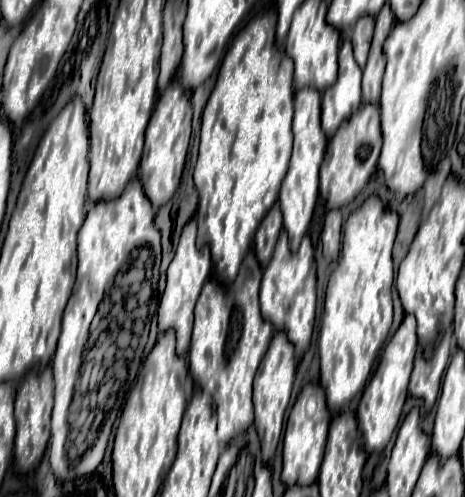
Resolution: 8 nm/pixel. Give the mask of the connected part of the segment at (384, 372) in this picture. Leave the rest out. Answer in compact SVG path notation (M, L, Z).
M405 314L399 328L391 336L391 340L385 344L381 360L379 360L369 384L365 386L361 402L357 406L359 430L363 432L363 448L367 452L381 452L399 424L401 410L403 410L403 404L407 398L407 384L409 384L411 370L413 370L413 358L415 358L417 344L419 342L417 342L417 334L415 334L415 320L413 320L413 316Z

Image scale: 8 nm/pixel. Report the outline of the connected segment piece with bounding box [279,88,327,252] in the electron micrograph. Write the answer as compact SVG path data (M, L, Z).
M299 88L295 92L295 116L293 116L293 154L289 160L287 174L279 192L279 206L283 212L283 226L289 234L289 246L297 250L305 236L319 192L319 166L325 154L327 138L321 130L321 94L315 88Z

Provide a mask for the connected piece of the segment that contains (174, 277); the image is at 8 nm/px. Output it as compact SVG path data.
M191 218L181 230L175 256L167 268L167 286L165 286L165 292L159 302L159 310L157 310L159 312L159 332L173 328L177 332L177 352L181 354L187 354L189 350L189 336L193 328L193 308L199 298L203 282L211 276L211 256L201 252L195 246L195 238L197 238L197 220Z

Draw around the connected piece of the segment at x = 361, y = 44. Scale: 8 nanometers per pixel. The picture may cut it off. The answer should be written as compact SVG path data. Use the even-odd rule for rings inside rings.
M361 16L353 28L353 56L355 62L363 68L365 60L367 60L367 52L369 52L369 40L373 36L373 18L371 16Z

